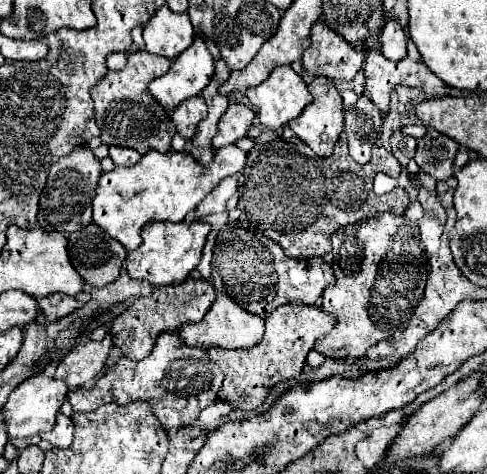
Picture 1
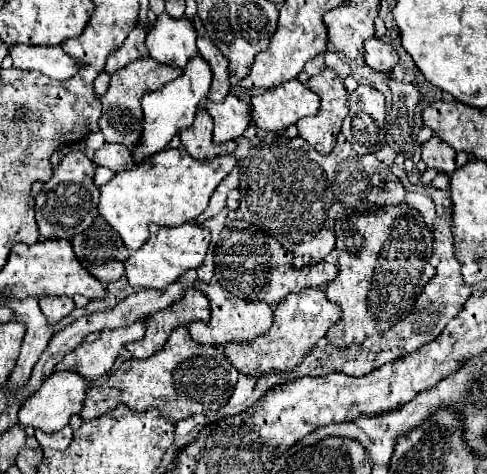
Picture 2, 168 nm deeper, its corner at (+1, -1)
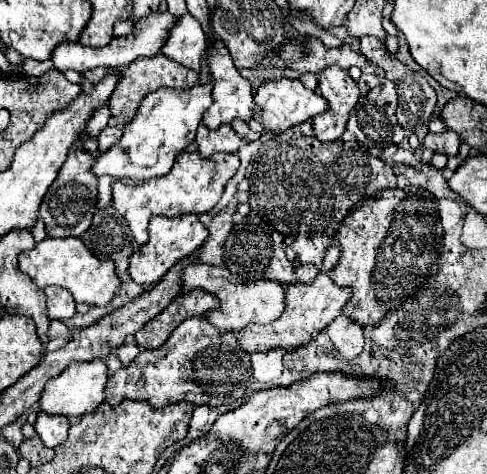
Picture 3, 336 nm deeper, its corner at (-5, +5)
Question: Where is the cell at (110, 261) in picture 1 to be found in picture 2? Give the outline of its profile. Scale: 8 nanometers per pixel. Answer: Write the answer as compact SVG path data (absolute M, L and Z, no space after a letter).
M97 216L85 232L77 234L71 244L79 262L99 282L109 284L123 276L123 262L129 258L129 250L119 234L101 216Z

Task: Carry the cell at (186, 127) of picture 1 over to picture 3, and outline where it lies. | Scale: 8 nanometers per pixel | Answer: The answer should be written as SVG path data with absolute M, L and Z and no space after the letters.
M201 122L195 142L199 146L199 154L203 158L209 158L215 152L237 152L239 146L243 146L247 140L237 136L231 126L219 126L217 130L211 130Z

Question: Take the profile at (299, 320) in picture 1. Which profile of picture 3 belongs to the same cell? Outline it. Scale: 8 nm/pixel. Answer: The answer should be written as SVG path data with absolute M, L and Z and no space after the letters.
M319 274L311 284L291 284L285 288L285 304L287 306L285 306L283 316L277 322L273 322L269 326L251 324L251 326L235 332L235 336L247 354L269 352L275 348L297 350L311 342L313 332L319 332L325 326L329 326L329 322L333 322L341 314L341 308L345 306L345 302L349 298L351 298L349 288L339 288L327 274Z

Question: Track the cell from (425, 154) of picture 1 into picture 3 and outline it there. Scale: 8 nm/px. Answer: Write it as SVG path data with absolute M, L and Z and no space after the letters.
M445 130L441 134L427 134L425 140L423 140L423 146L433 150L433 152L439 152L439 154L447 154L447 156L457 156L459 154L459 136L451 130Z

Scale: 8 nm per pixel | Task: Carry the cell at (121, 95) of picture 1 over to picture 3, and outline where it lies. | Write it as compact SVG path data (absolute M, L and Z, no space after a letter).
M163 54L157 56L149 56L149 58L137 58L135 62L131 62L123 72L121 72L121 80L115 86L111 98L109 98L109 108L111 108L111 116L117 120L117 126L123 128L125 124L129 124L135 118L135 112L139 108L139 102L153 90L159 90L163 86L173 86L173 88L189 88L193 84L199 82L199 74L193 72L191 68L185 68L173 60L169 60Z

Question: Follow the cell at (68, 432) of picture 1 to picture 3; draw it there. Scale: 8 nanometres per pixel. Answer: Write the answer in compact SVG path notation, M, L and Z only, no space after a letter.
M39 412L39 418L35 422L35 430L37 430L37 434L39 434L39 438L43 440L45 446L55 448L55 446L59 446L67 440L69 418L63 418L63 416L51 418L49 414Z

